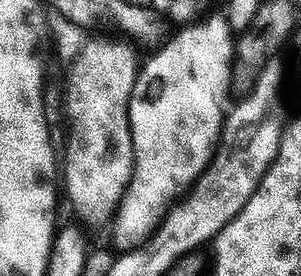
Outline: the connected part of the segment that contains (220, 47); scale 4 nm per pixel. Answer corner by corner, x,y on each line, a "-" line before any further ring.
221,16
209,18
198,26
193,25
186,25
186,30
179,31
177,35
174,33
163,48
150,53
146,62
144,59
131,92
129,131
133,137
133,175
111,223
112,245
121,252
144,246
174,203
192,187
212,162
223,133
227,114
221,111
221,101
231,94
235,34

